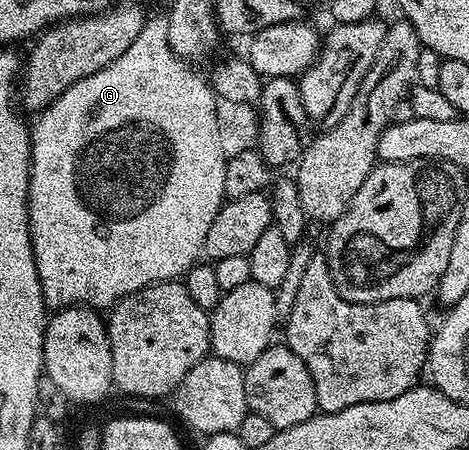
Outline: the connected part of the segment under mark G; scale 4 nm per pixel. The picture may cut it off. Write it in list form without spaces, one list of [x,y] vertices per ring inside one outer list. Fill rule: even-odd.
[[[148,17],[143,23],[143,31],[137,36],[137,40],[133,40],[133,44],[129,44],[129,48],[125,48],[125,52],[121,52],[121,56],[117,56],[117,60],[113,60],[113,64],[105,64],[105,68],[101,68],[101,72],[93,72],[93,76],[77,80],[77,84],[73,84],[65,92],[61,92],[61,96],[57,96],[57,100],[53,100],[38,115],[39,118],[30,127],[31,131],[31,179],[29,180],[29,188],[27,189],[27,227],[31,230],[31,247],[33,248],[33,256],[37,264],[37,272],[39,273],[39,283],[43,289],[43,299],[47,302],[48,307],[52,311],[63,310],[67,306],[89,306],[92,308],[110,308],[127,294],[137,292],[146,286],[152,286],[158,282],[170,282],[178,279],[186,274],[189,267],[196,265],[197,259],[203,254],[203,245],[205,244],[205,236],[209,232],[209,227],[213,225],[213,220],[217,216],[217,212],[223,206],[225,201],[225,164],[228,157],[221,150],[219,136],[217,136],[217,108],[215,102],[217,95],[209,85],[206,77],[202,78],[198,74],[198,69],[192,68],[184,59],[179,58],[173,52],[173,48],[169,48],[169,24],[166,17],[159,18]]]

